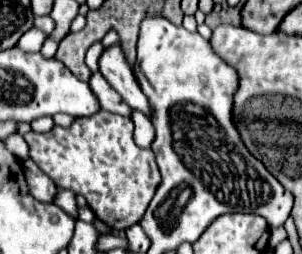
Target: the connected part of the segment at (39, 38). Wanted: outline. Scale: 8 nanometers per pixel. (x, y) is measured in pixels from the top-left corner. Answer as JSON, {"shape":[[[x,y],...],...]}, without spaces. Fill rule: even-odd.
{"shape":[[[31,28],[31,30],[27,30],[21,36],[21,40],[17,42],[17,48],[21,48],[23,52],[39,52],[41,46],[43,46],[43,42],[45,42],[45,38],[47,38],[45,32],[41,32],[37,28]]]}

